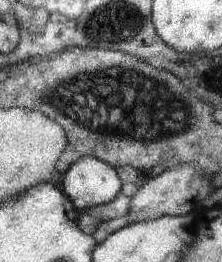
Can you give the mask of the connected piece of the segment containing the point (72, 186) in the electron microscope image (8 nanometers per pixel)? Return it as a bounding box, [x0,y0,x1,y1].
[59,157,122,211]

